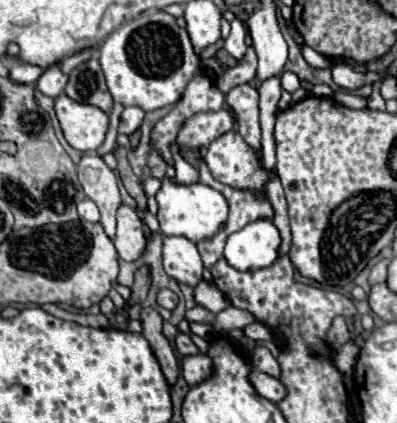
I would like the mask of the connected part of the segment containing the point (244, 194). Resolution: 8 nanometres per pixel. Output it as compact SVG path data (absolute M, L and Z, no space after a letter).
M199 161L199 173L201 173L199 181L203 185L209 185L209 187L221 191L229 203L229 219L225 225L227 235L243 229L249 221L273 217L273 208L267 203L267 199L257 199L253 191L235 191L233 187L227 187L227 185L215 181L213 175L207 173L207 165L203 161Z

